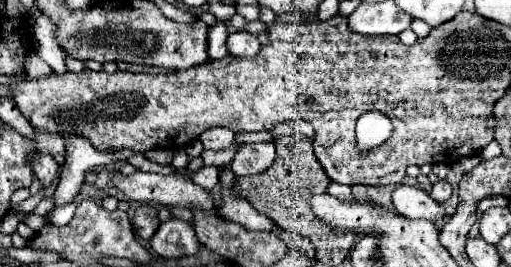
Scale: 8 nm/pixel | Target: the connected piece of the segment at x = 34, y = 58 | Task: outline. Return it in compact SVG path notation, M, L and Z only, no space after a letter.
M36 53L26 55L24 65L26 72L32 78L41 78L53 73L51 67Z

